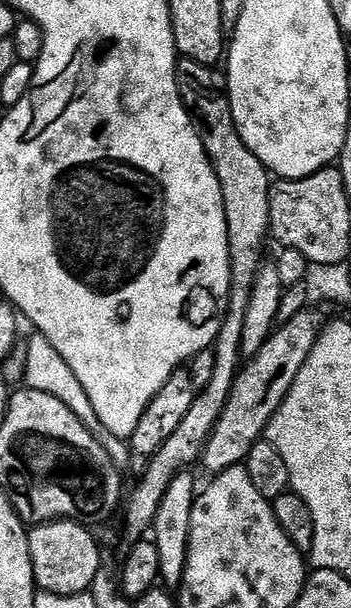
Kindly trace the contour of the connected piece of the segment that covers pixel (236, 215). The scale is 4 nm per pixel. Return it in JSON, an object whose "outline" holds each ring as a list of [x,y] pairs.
{"outline":[[[181,59],[177,62],[177,86],[185,109],[201,136],[211,167],[219,179],[219,187],[223,191],[223,207],[227,215],[227,243],[231,259],[229,310],[225,312],[225,322],[213,349],[215,372],[211,374],[211,383],[207,383],[207,387],[198,392],[191,411],[187,411],[187,416],[183,418],[183,423],[179,423],[175,435],[171,435],[171,439],[167,439],[167,443],[159,447],[148,471],[138,480],[141,482],[134,487],[130,497],[128,494],[124,502],[125,533],[133,543],[142,540],[152,530],[155,515],[159,515],[159,503],[163,503],[163,495],[167,493],[167,487],[171,487],[171,479],[193,467],[189,465],[196,466],[200,462],[207,439],[215,423],[219,423],[219,415],[223,415],[223,407],[227,407],[227,399],[231,395],[233,382],[237,379],[239,366],[243,361],[241,352],[243,319],[251,303],[251,291],[255,287],[257,273],[266,260],[265,240],[268,242],[271,237],[269,231],[271,174],[265,168],[265,164],[247,147],[247,143],[243,143],[235,127],[229,102],[228,76],[220,68],[212,65]]]}

